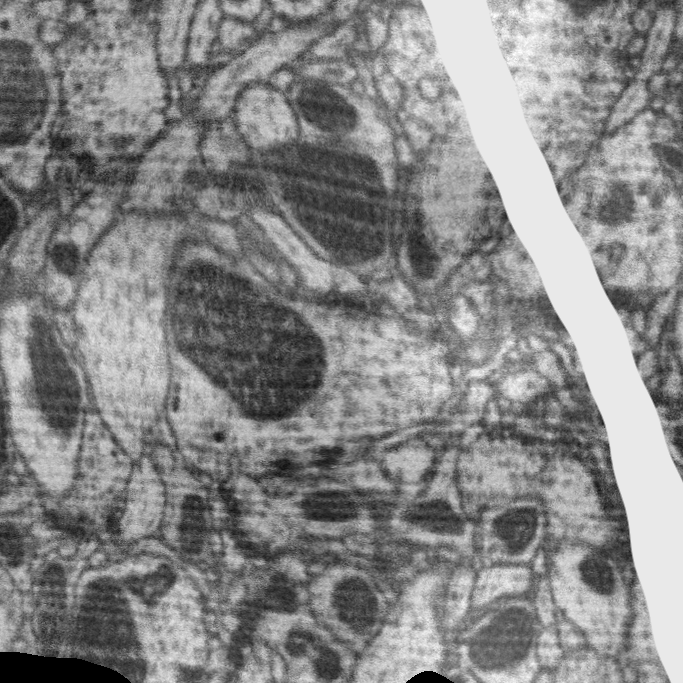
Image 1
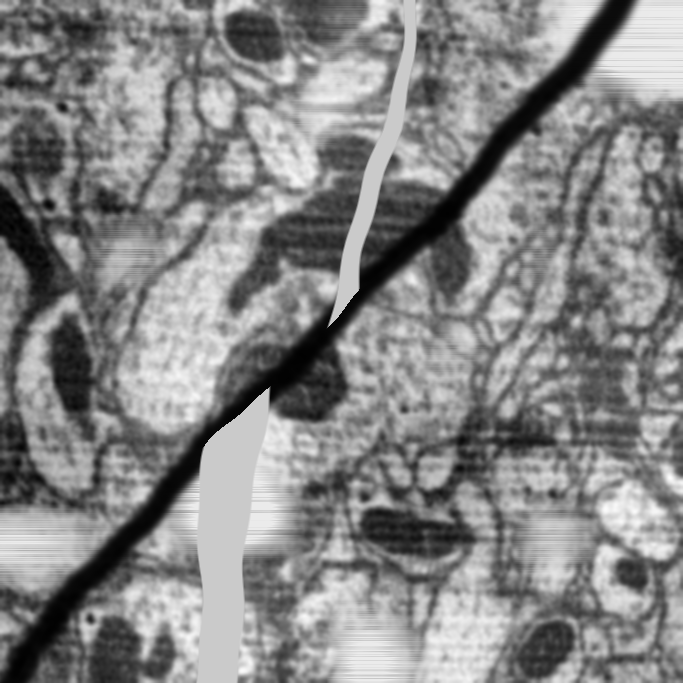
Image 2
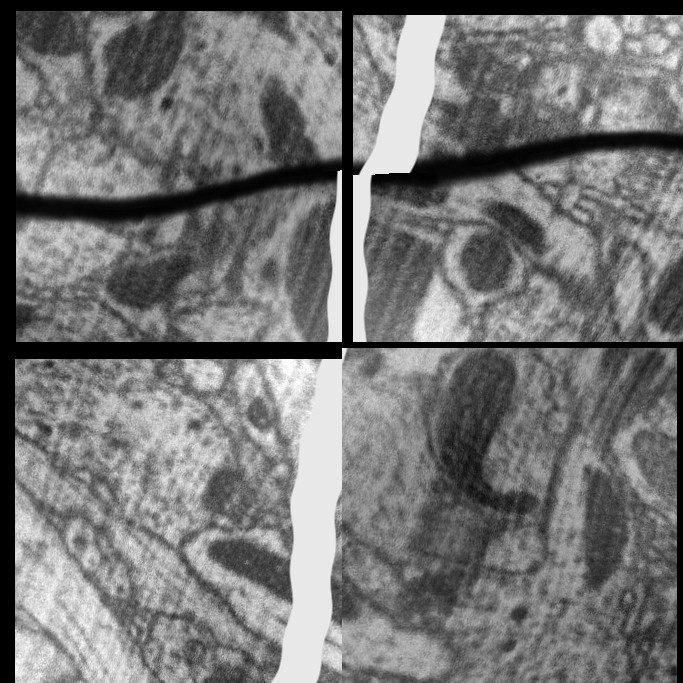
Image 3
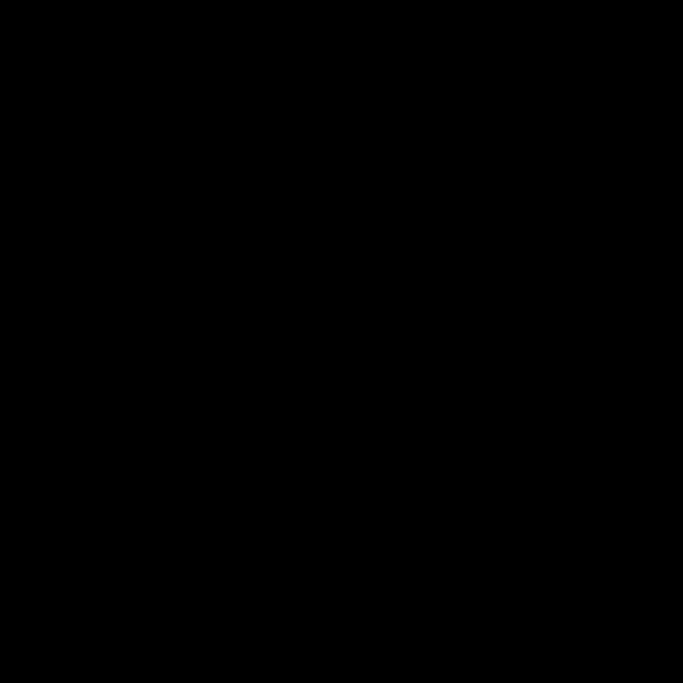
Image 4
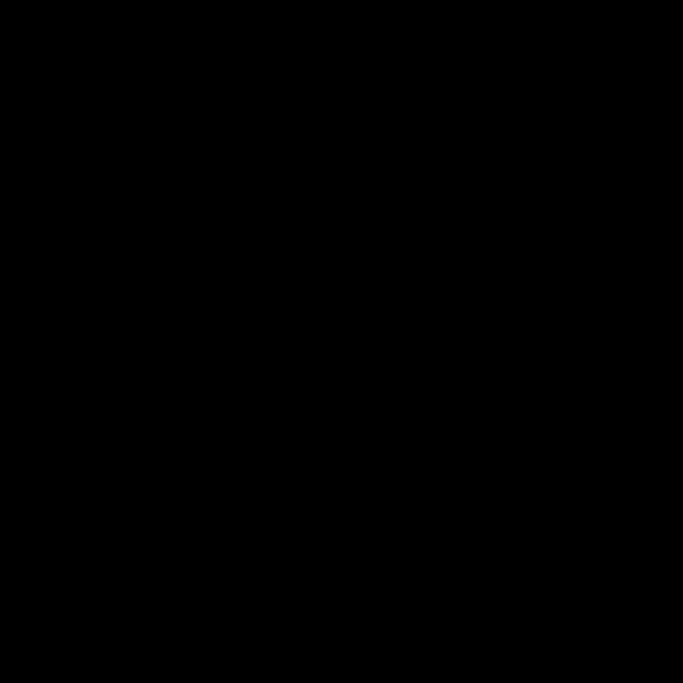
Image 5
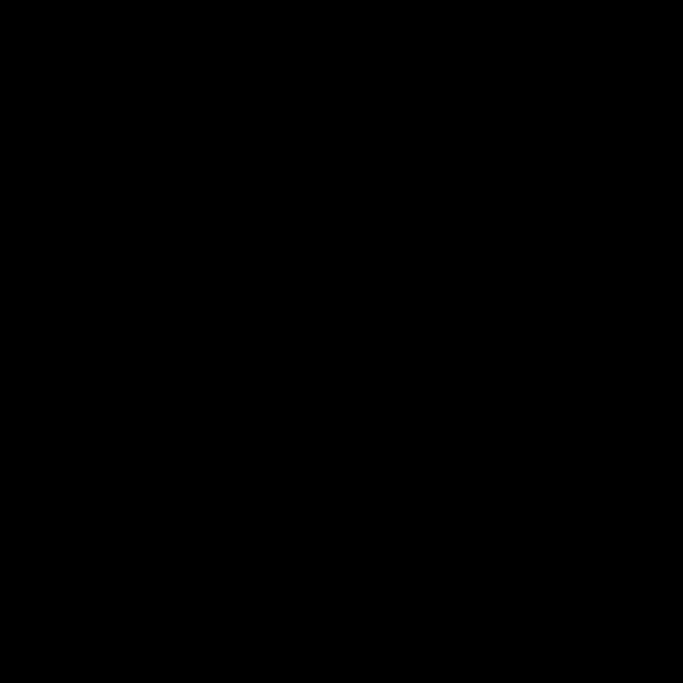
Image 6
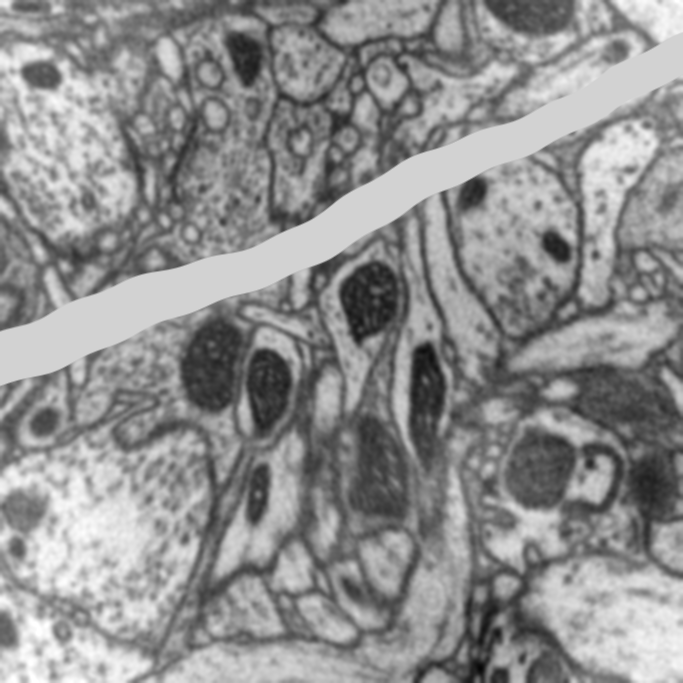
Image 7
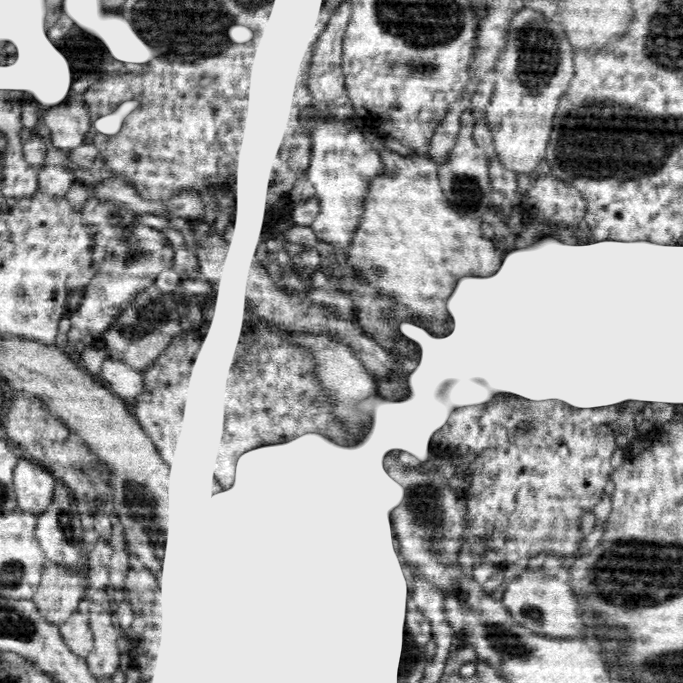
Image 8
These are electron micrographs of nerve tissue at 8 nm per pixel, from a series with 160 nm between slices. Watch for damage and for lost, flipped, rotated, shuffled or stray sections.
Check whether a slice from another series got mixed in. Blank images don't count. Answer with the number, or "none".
7

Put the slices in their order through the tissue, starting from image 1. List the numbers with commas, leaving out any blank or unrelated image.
1, 2, 3, 8

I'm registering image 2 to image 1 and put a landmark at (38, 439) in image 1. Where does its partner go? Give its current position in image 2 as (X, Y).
(62, 480)

